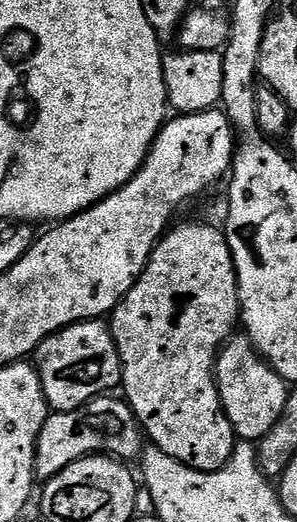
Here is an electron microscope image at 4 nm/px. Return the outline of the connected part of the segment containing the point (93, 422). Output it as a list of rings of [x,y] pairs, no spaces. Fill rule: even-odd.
[[[105,394],[93,400],[91,404],[85,404],[83,408],[74,409],[73,412],[49,414],[42,426],[42,434],[38,434],[36,443],[36,475],[41,481],[51,480],[53,476],[66,470],[66,466],[70,466],[75,460],[81,460],[84,456],[103,454],[121,462],[132,462],[139,457],[146,447],[146,436],[142,431],[142,425],[132,412],[128,401],[123,398],[115,400],[114,397],[115,395]]]

